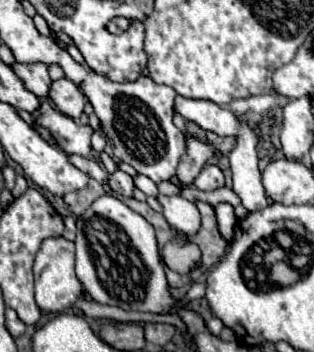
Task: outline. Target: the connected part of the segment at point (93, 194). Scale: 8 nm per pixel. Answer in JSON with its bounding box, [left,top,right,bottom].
[64,180,106,216]

